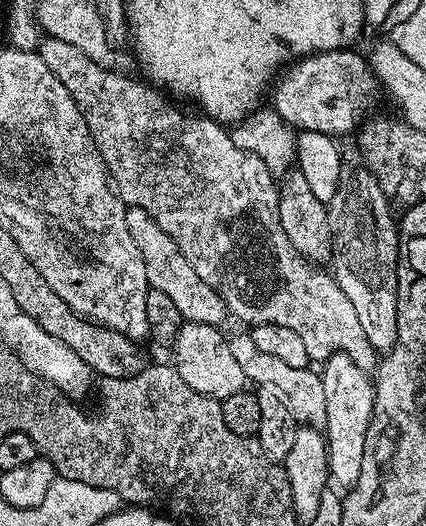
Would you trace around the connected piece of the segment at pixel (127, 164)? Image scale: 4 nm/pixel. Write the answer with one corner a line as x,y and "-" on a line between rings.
44,36
37,52
41,59
45,59
45,67
49,67
61,83
65,83
65,91
69,91
77,103
91,132
91,142
99,152
120,201
128,207
141,207
141,211
152,217
161,231
171,236
181,255
189,259
189,267
193,267
193,271
197,271
209,287
219,292
232,318
235,316
237,320
244,321
247,327
265,323
289,327
289,331
295,332
305,342
305,351
309,351
315,363
325,362
335,353
344,353
367,374
378,366
380,354
361,328
357,310
353,303
349,303
349,295
341,291
328,270
327,273
323,270
326,268
306,261
297,247
289,243
289,235
285,235
285,227
281,227
276,174
271,173
257,155
237,147
230,132
220,122
206,115
190,117
182,113
163,98
166,96
162,92
148,87
142,80
130,81
122,77
122,72
93,63
89,55
73,47
73,43
65,43
65,39

